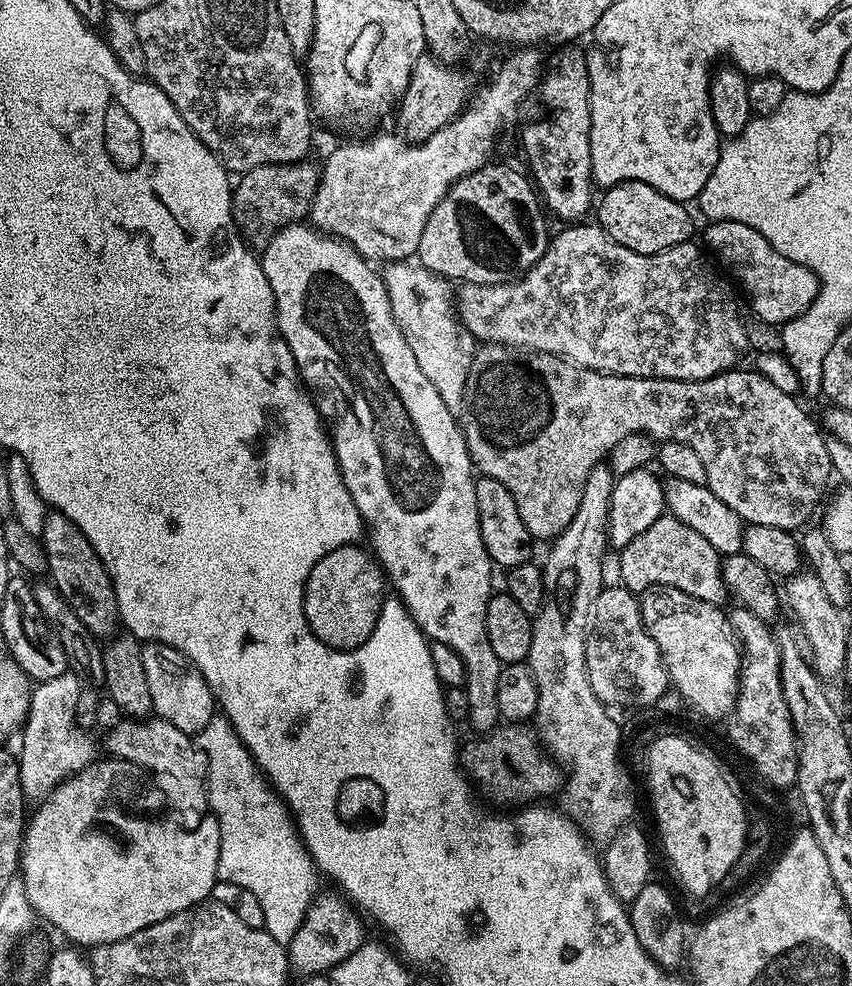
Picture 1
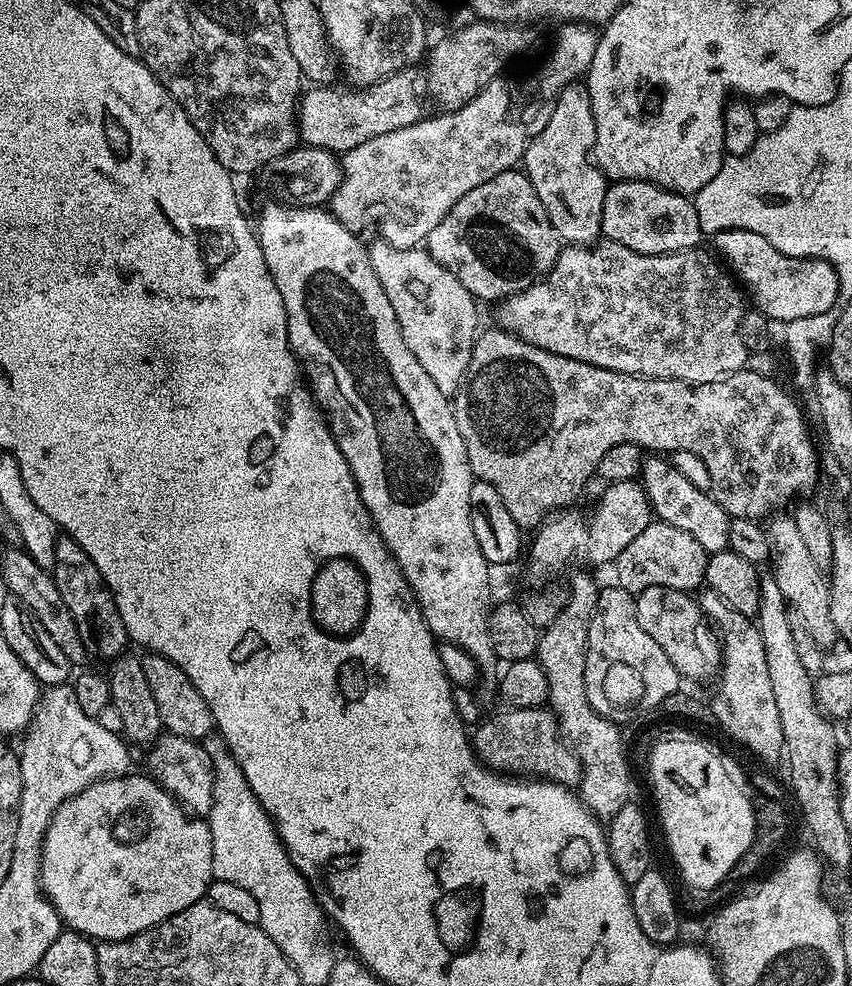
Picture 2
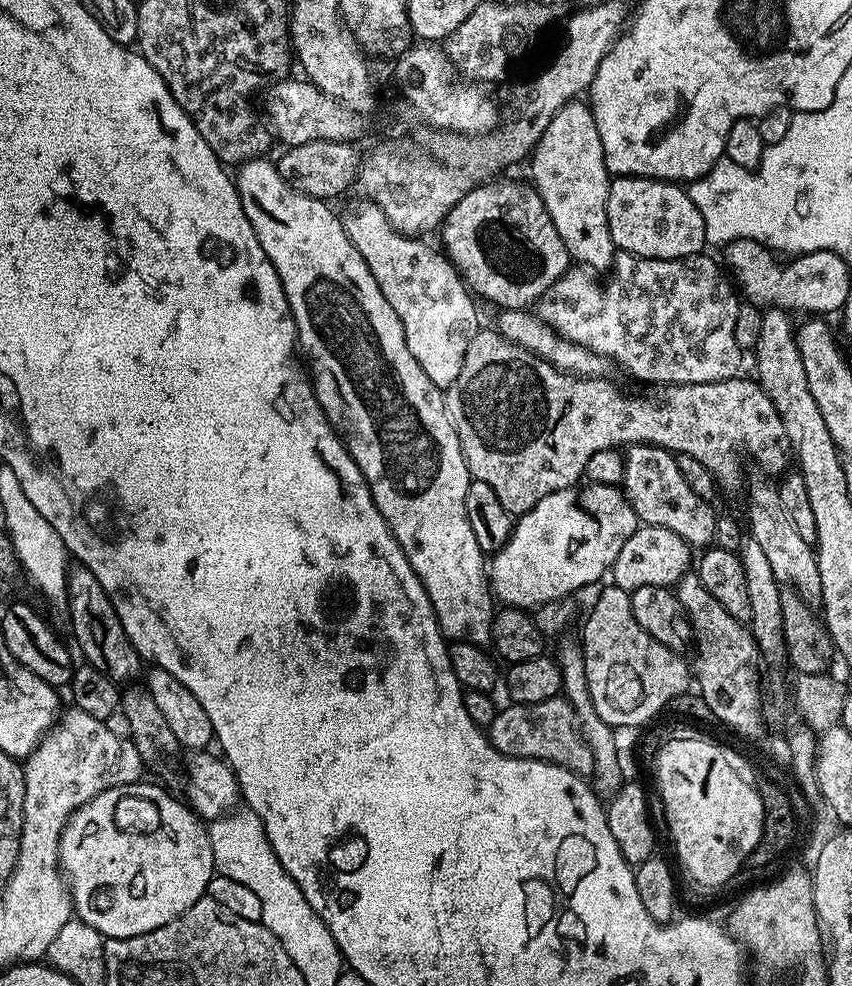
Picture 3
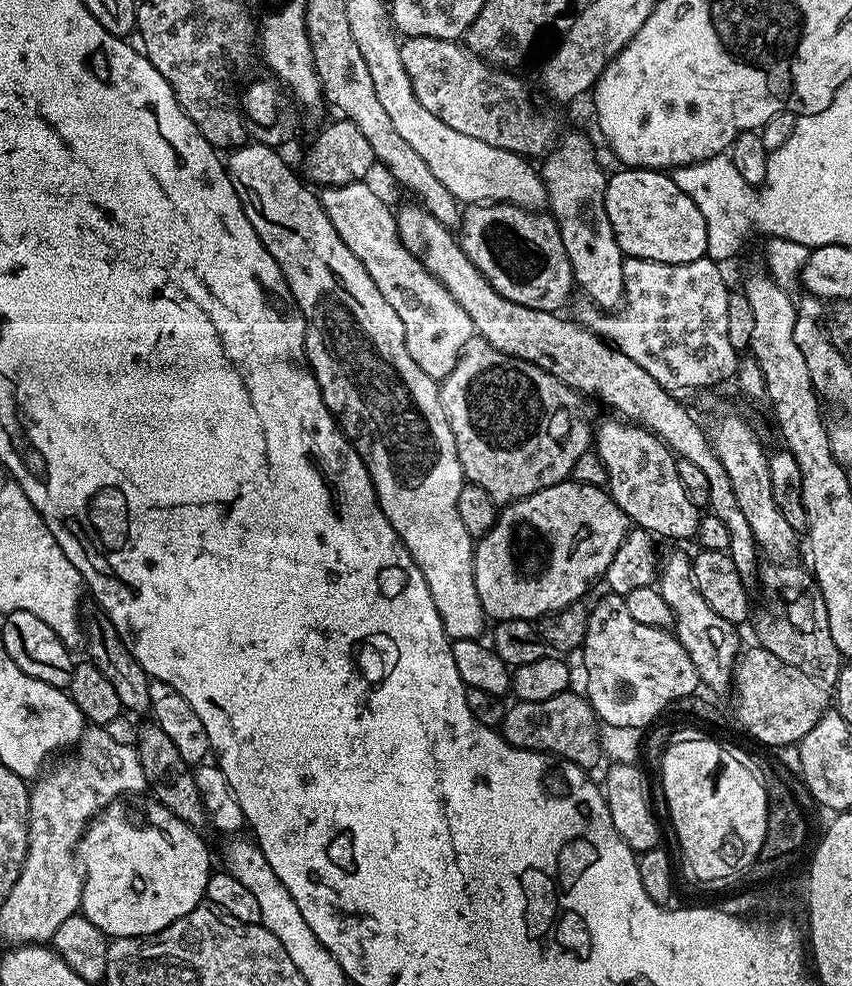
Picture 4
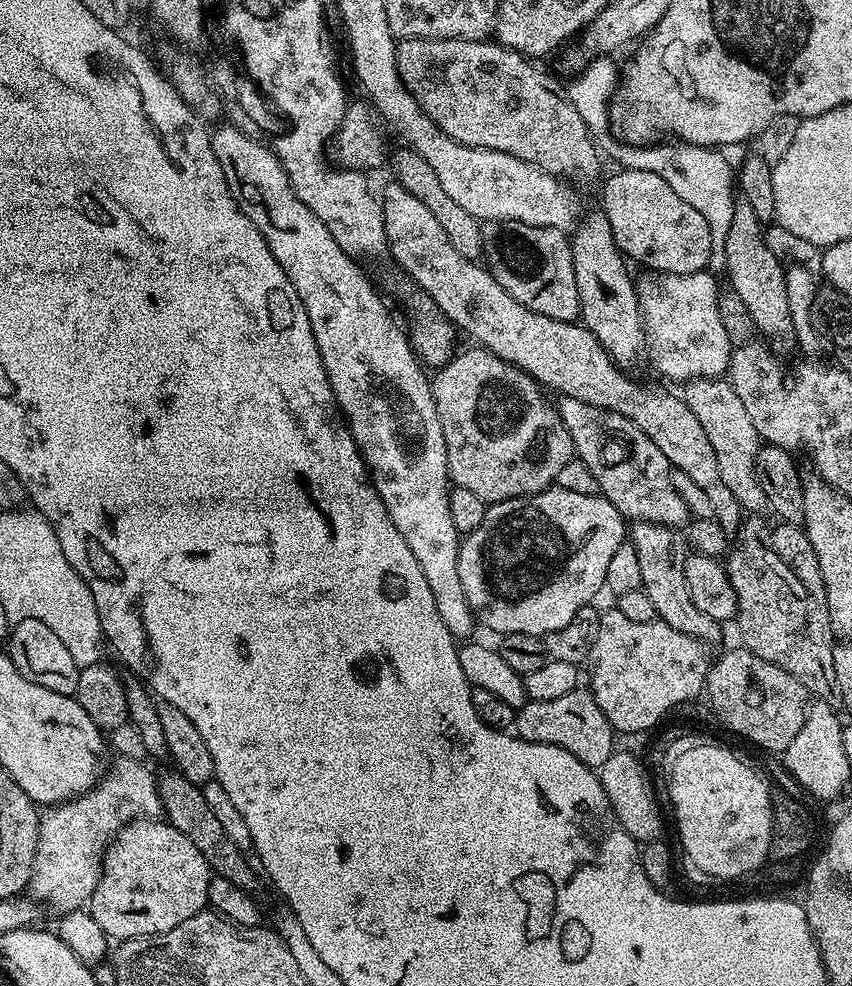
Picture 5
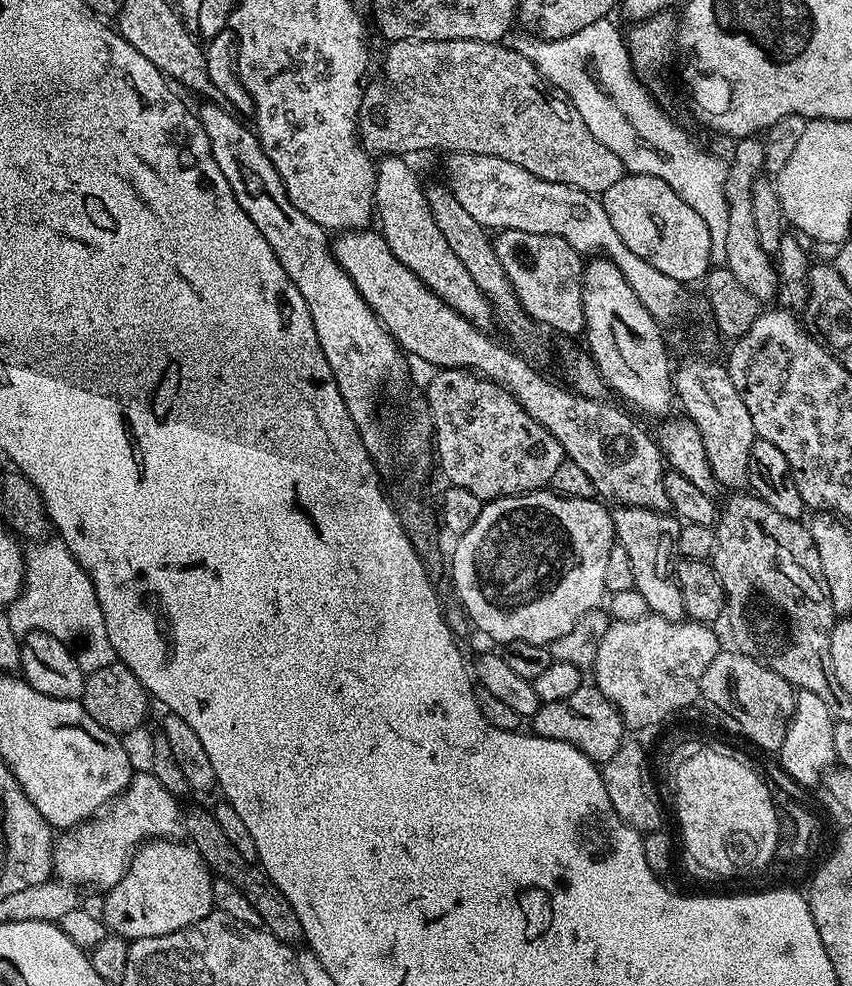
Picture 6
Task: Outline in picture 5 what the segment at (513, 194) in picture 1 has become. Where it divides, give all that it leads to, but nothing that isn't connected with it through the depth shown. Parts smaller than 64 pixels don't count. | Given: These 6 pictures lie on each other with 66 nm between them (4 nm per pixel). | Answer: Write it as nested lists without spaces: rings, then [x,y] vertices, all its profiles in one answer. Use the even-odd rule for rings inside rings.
[[[505,220],[501,224],[485,223],[480,237],[484,243],[483,263],[510,298],[538,314],[546,314],[546,318],[575,321],[579,317],[572,242],[565,233],[556,228],[526,226],[522,222]]]

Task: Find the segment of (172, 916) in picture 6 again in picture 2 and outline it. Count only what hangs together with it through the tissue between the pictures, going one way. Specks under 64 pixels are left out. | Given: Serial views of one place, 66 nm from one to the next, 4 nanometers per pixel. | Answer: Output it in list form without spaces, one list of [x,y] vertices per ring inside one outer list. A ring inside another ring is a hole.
[[[132,775],[109,776],[103,780],[96,780],[86,790],[79,792],[77,796],[72,796],[66,802],[62,802],[62,806],[58,806],[58,810],[52,816],[50,826],[44,835],[44,846],[40,849],[40,887],[44,889],[44,895],[56,907],[56,913],[71,931],[81,932],[84,936],[92,937],[96,942],[125,940],[142,930],[158,926],[166,918],[186,910],[186,906],[205,899],[208,886],[214,879],[212,875],[212,839],[207,819],[193,818],[189,815],[178,803],[176,796],[157,783],[151,775]],[[144,815],[148,815],[148,828],[142,829],[141,832],[132,832],[132,828],[128,824],[134,823],[136,816]]]

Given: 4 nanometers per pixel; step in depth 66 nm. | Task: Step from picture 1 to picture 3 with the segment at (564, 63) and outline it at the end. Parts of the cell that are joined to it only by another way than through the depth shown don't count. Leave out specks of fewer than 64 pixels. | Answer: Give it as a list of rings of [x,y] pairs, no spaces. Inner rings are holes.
[[[571,102],[562,106],[552,121],[546,126],[545,133],[536,143],[530,155],[532,162],[531,187],[536,189],[542,198],[546,210],[550,214],[550,222],[554,222],[554,230],[562,237],[569,257],[577,265],[591,270],[593,273],[607,273],[613,267],[614,257],[618,251],[615,242],[610,238],[610,226],[606,222],[606,198],[610,173],[604,161],[602,138],[598,138],[598,126],[592,117],[592,109],[587,103]]]

